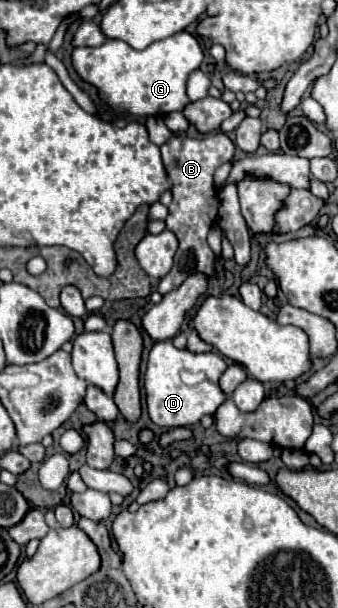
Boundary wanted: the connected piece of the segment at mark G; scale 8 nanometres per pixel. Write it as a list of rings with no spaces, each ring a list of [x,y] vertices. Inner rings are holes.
[[[181,31],[151,43],[143,51],[137,51],[117,39],[107,39],[99,47],[77,47],[73,49],[71,61],[77,75],[99,89],[99,99],[109,109],[139,117],[163,117],[171,111],[181,111],[189,103],[185,83],[189,73],[201,65],[203,49],[191,33]]]

